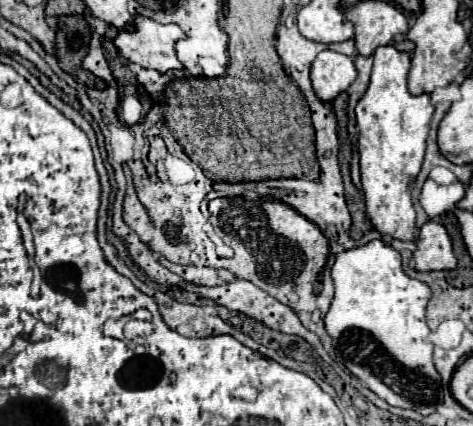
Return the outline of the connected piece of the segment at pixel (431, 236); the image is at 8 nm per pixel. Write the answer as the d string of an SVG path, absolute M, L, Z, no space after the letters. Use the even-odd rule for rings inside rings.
M428 220L418 234L414 266L420 272L452 270L456 268L456 256L452 252L452 240L440 222Z

